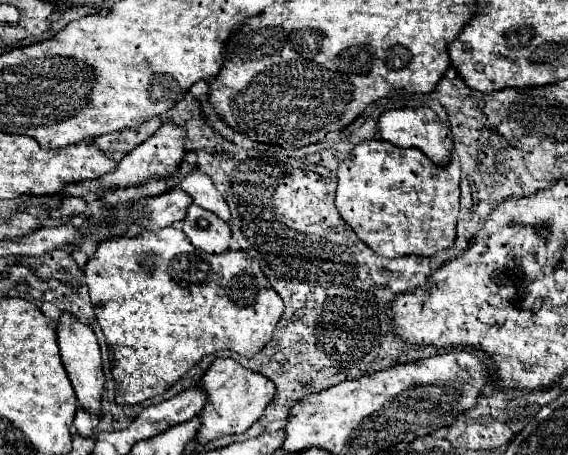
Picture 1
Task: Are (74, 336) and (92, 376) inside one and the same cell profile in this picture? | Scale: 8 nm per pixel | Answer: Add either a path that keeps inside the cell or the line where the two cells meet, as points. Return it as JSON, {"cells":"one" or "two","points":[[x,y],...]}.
{"cells":"one","points":[[81,355]]}

